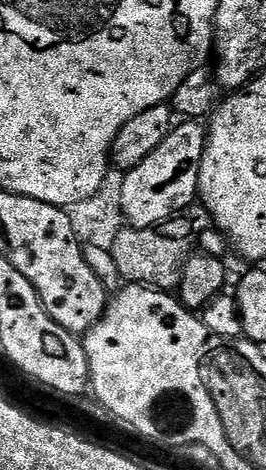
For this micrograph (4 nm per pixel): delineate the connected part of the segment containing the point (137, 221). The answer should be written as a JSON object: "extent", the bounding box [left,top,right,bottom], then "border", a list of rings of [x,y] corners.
{"extent":[121,120,206,230],"border":[[[185,120],[174,125],[166,140],[155,148],[149,156],[135,168],[125,172],[121,190],[121,206],[124,221],[140,230],[150,230],[161,226],[165,220],[187,209],[198,197],[198,174],[204,148],[206,146],[206,127],[197,120]]]}

